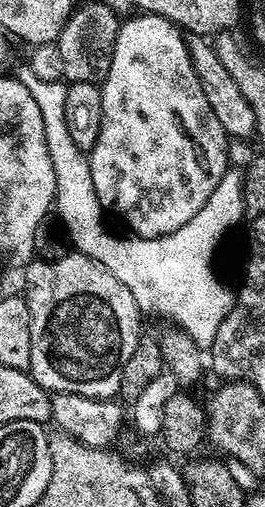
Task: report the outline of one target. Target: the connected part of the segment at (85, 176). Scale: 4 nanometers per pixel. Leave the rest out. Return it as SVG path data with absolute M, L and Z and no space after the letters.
M27 65L20 67L17 78L29 89L41 109L45 142L56 175L54 208L59 209L58 220L67 228L72 246L78 252L97 259L97 263L109 267L109 271L113 271L113 275L129 287L144 314L152 313L155 317L172 321L176 325L174 328L187 334L196 347L210 350L213 339L217 339L217 327L225 323L231 306L235 304L235 293L219 282L211 264L215 261L219 240L239 220L244 220L242 172L238 168L235 170L235 167L228 168L213 195L209 195L205 207L201 207L201 211L197 211L185 227L177 227L177 231L160 237L118 237L110 233L103 222L105 210L93 189L88 154L79 149L69 135L69 123L65 119L67 85L62 80L50 81L47 77L38 77Z

